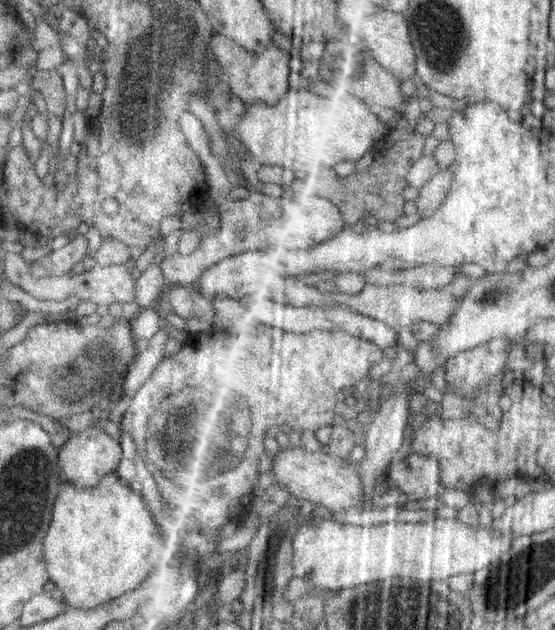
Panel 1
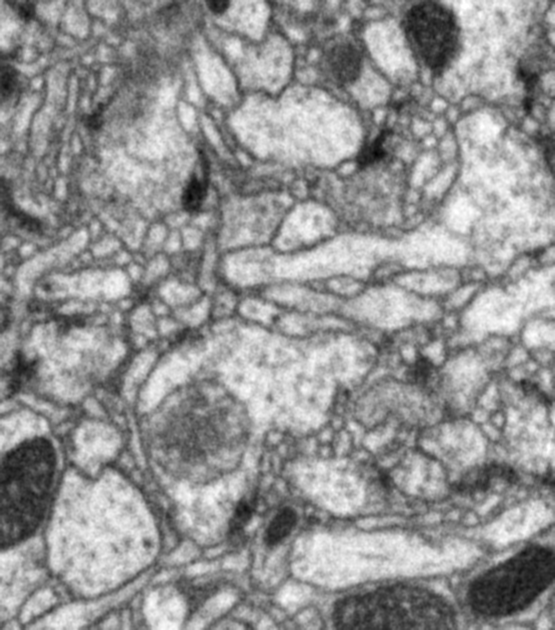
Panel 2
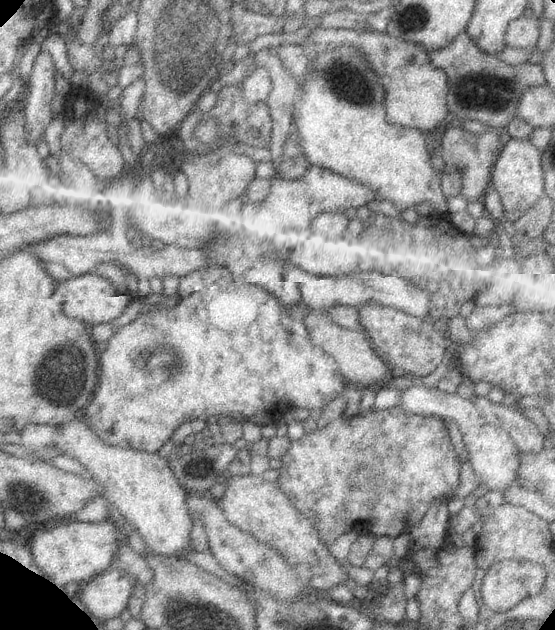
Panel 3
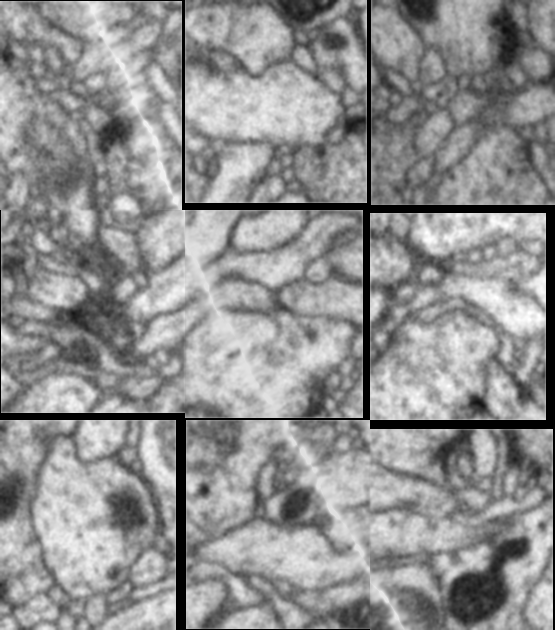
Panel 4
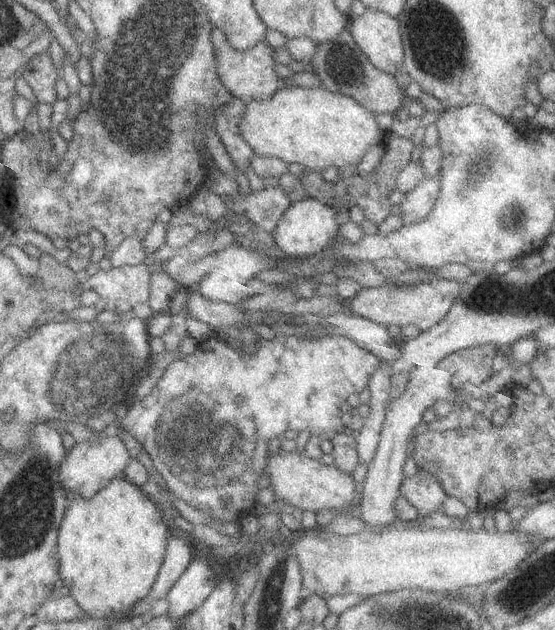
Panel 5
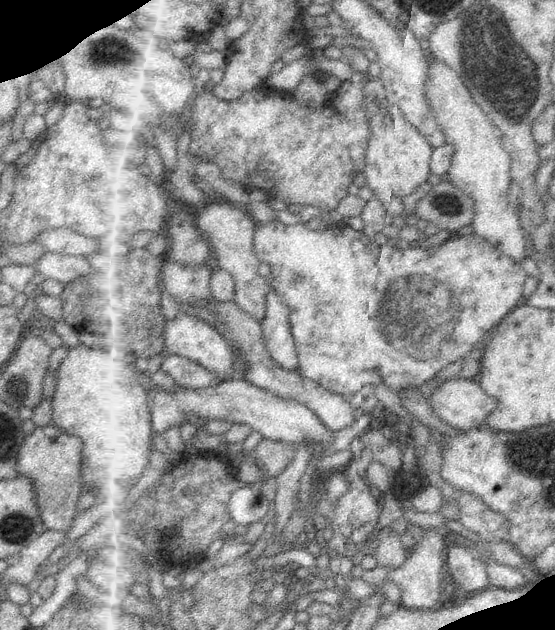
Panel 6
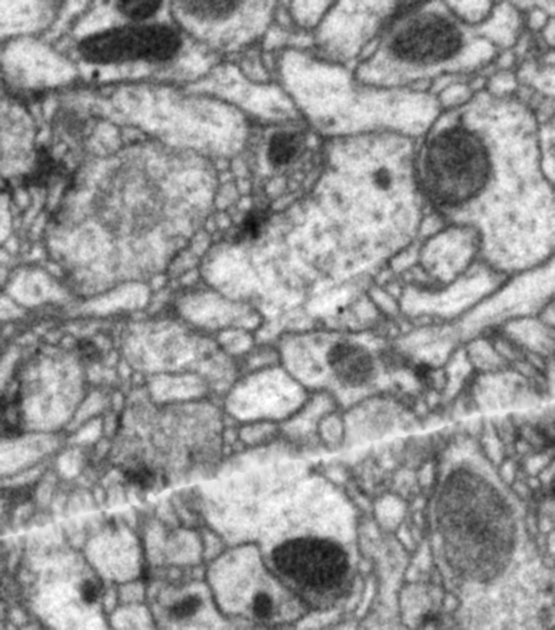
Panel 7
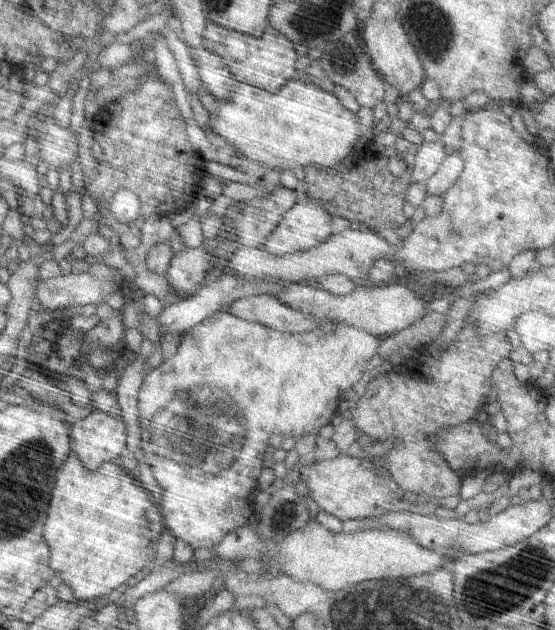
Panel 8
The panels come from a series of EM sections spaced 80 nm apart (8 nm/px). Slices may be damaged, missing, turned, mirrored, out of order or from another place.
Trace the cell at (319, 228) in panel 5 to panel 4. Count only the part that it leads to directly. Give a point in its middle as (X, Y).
(280, 223)

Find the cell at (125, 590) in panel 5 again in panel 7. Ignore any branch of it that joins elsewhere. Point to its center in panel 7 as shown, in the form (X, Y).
(481, 163)

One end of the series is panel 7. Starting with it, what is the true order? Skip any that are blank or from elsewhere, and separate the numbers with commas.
7, 3, 4, 6, 8, 2, 1, 5

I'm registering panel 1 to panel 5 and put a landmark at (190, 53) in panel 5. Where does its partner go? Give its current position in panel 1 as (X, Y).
(197, 61)

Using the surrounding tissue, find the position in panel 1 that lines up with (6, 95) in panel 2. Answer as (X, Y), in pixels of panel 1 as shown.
(5, 99)

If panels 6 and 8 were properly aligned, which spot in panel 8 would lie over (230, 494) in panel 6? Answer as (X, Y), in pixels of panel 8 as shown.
(142, 195)

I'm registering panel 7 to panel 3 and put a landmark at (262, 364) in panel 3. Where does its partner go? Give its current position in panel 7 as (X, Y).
(278, 260)

